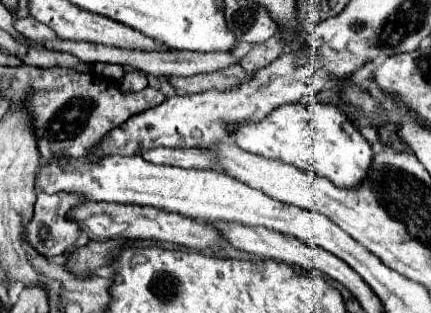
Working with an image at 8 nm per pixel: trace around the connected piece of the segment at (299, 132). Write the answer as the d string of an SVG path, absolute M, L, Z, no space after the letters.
M317 100L309 104L283 104L269 112L265 120L247 122L235 128L231 136L235 144L247 152L281 160L299 170L317 172L339 188L353 188L355 184L361 184L373 158L369 142L353 126L349 116L337 106L321 104Z

